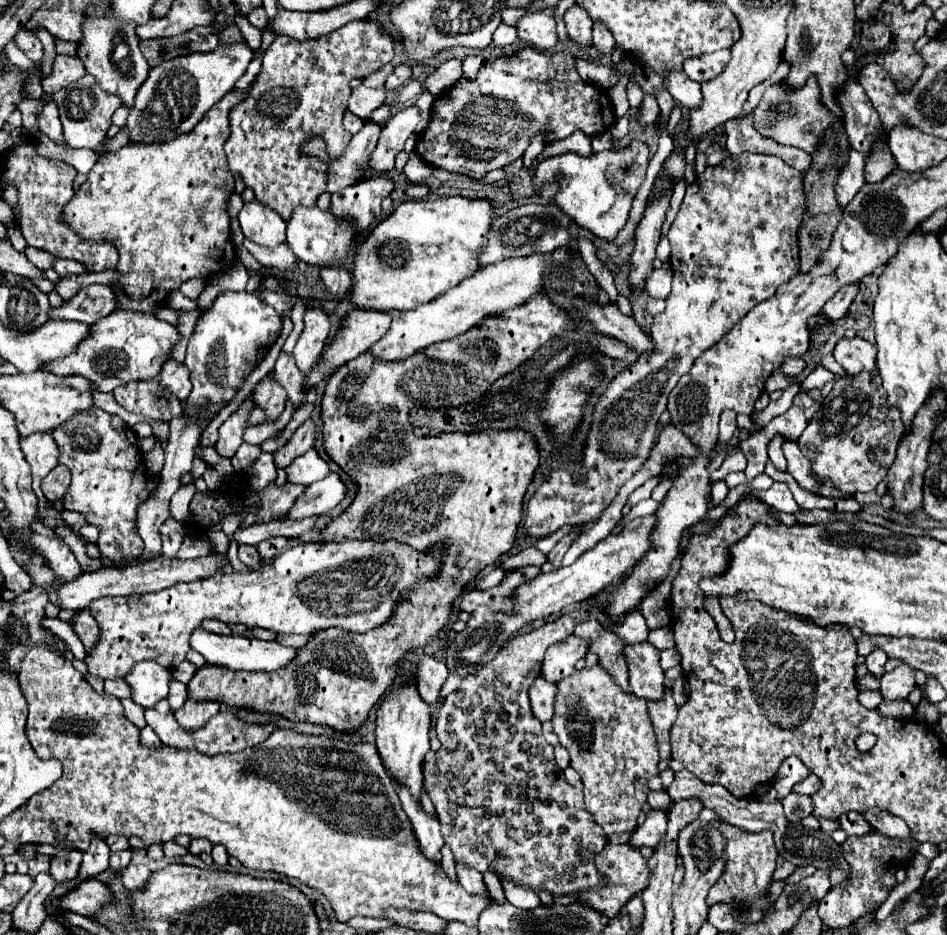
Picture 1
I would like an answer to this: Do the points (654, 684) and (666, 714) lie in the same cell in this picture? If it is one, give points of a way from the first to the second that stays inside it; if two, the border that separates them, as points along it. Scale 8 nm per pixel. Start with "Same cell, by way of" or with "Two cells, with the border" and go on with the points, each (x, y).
Two cells, with the border (647, 701), (656, 702), (663, 700), (666, 688)

